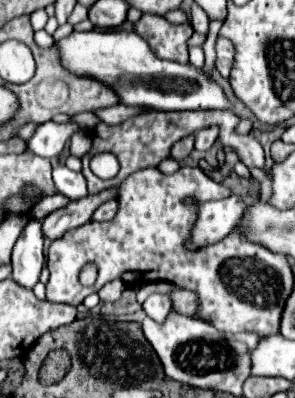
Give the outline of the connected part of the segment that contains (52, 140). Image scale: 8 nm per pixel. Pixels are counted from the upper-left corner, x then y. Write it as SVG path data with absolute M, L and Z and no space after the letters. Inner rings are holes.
M50 120L46 124L40 124L36 134L28 140L28 150L42 158L54 158L62 152L62 148L76 130L78 130L76 122L58 124Z

